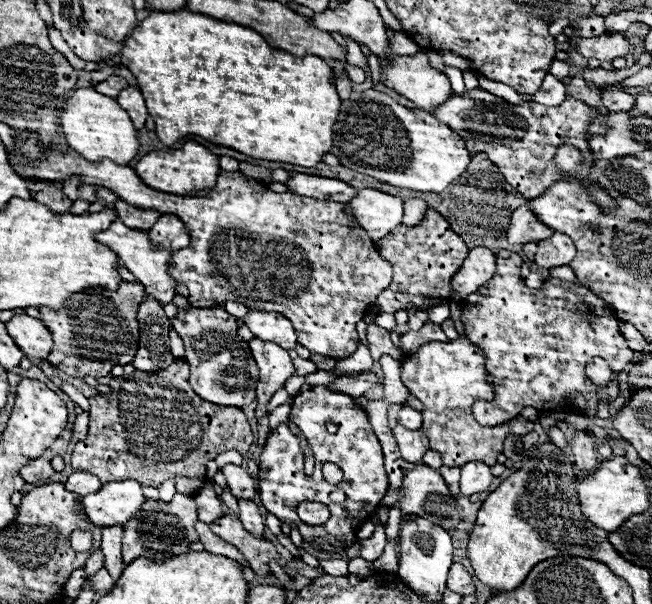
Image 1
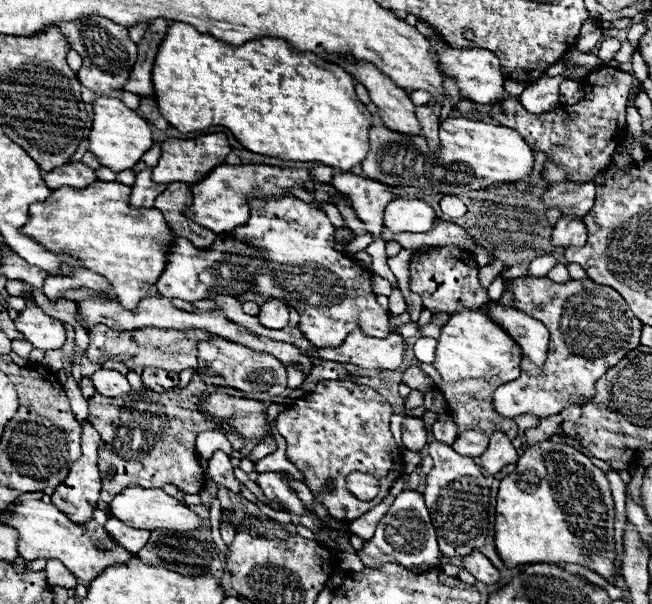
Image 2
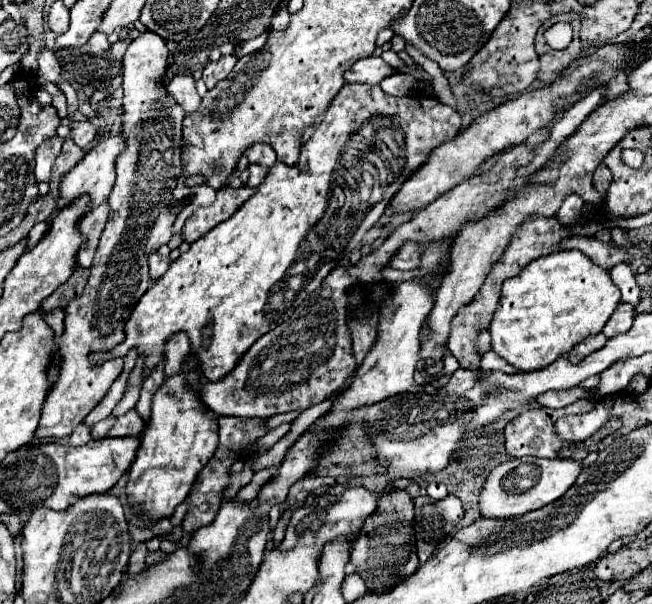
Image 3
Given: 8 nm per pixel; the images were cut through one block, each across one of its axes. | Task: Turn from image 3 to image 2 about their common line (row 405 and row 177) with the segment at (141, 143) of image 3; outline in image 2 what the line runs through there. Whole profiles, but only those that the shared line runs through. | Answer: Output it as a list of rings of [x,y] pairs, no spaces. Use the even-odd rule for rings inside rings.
[[[74,162],[74,164],[66,164],[58,170],[52,170],[50,174],[44,174],[46,186],[50,186],[52,190],[58,190],[62,186],[70,186],[70,188],[86,188],[90,184],[94,184],[96,172],[92,168],[88,168],[82,162]]]

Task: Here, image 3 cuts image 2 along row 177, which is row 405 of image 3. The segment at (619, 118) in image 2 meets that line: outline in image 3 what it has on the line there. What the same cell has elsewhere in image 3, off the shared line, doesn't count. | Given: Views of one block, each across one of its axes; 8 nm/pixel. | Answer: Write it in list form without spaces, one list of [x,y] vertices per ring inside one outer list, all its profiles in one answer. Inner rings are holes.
[[[578,400],[578,402],[574,402],[566,408],[560,408],[560,410],[552,410],[552,408],[528,408],[528,410],[524,410],[520,416],[516,416],[512,422],[508,422],[504,428],[506,452],[510,456],[516,456],[516,458],[536,456],[536,458],[560,458],[562,460],[564,456],[560,456],[560,450],[564,450],[566,444],[562,444],[562,440],[554,434],[554,422],[560,416],[574,414],[574,412],[590,412],[592,408],[594,408],[592,400]]]

